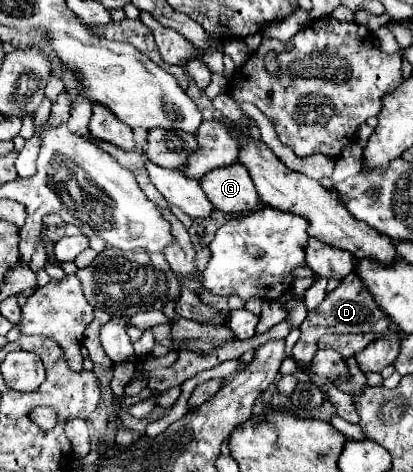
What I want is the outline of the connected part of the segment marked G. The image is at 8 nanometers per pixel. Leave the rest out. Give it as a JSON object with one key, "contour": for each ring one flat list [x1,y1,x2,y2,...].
{"contour":[[241,163,217,167,201,179,201,187,223,213,251,213,259,205,259,193,249,171]]}

